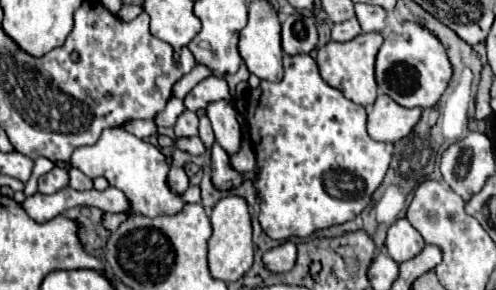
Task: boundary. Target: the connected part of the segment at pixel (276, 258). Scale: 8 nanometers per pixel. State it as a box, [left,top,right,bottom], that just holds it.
[262,242,296,272]

